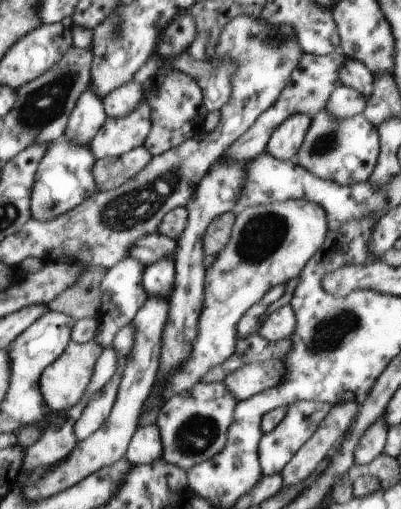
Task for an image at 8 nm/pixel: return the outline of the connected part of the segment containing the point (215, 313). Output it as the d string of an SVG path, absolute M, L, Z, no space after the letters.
M305 198L237 210L228 244L205 270L205 297L193 353L164 388L151 392L144 401L141 414L158 403L164 406L175 394L189 391L210 369L226 362L234 354L237 324L242 315L272 287L296 279L324 244L329 229L326 211Z

